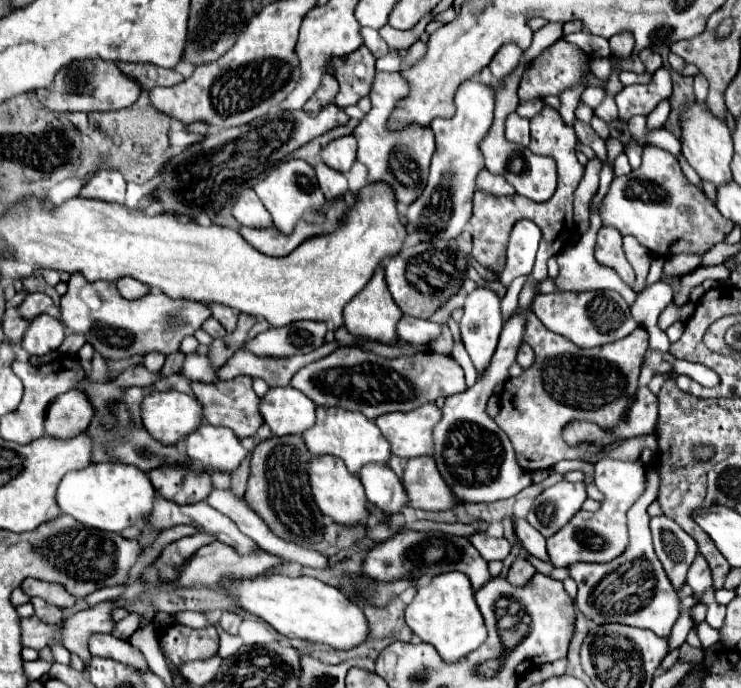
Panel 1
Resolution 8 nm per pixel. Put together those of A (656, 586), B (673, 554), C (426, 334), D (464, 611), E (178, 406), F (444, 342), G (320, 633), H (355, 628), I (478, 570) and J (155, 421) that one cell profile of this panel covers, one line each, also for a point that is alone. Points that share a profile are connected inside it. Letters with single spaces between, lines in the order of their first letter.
A
B
C
D
E J
F
G H
I

